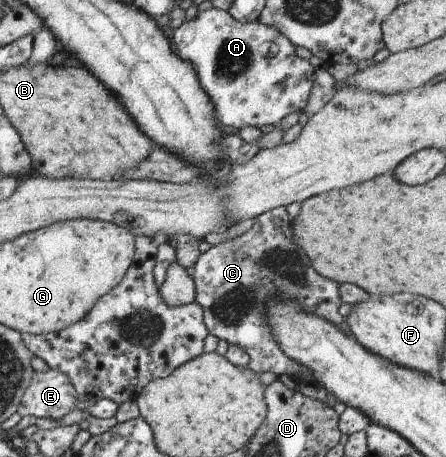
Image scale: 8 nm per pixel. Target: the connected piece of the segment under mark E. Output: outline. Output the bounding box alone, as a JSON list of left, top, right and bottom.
[17,369,77,419]

